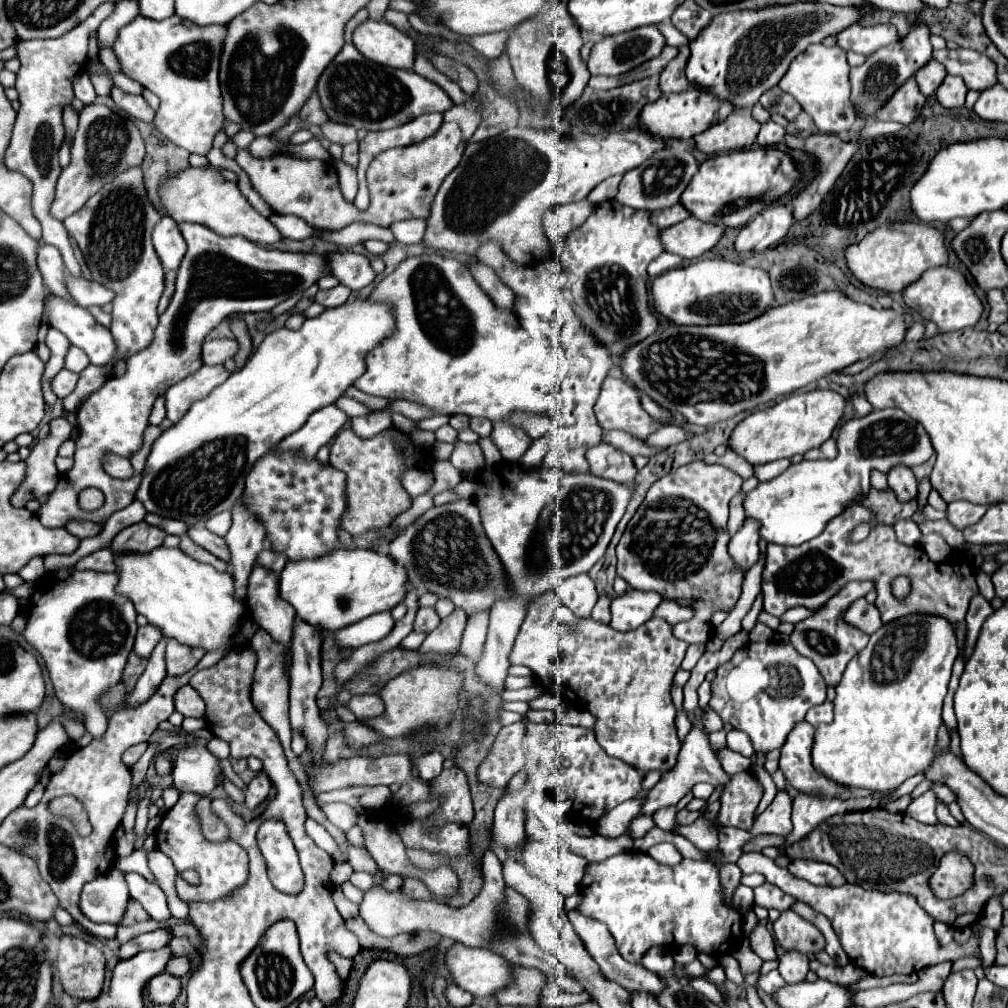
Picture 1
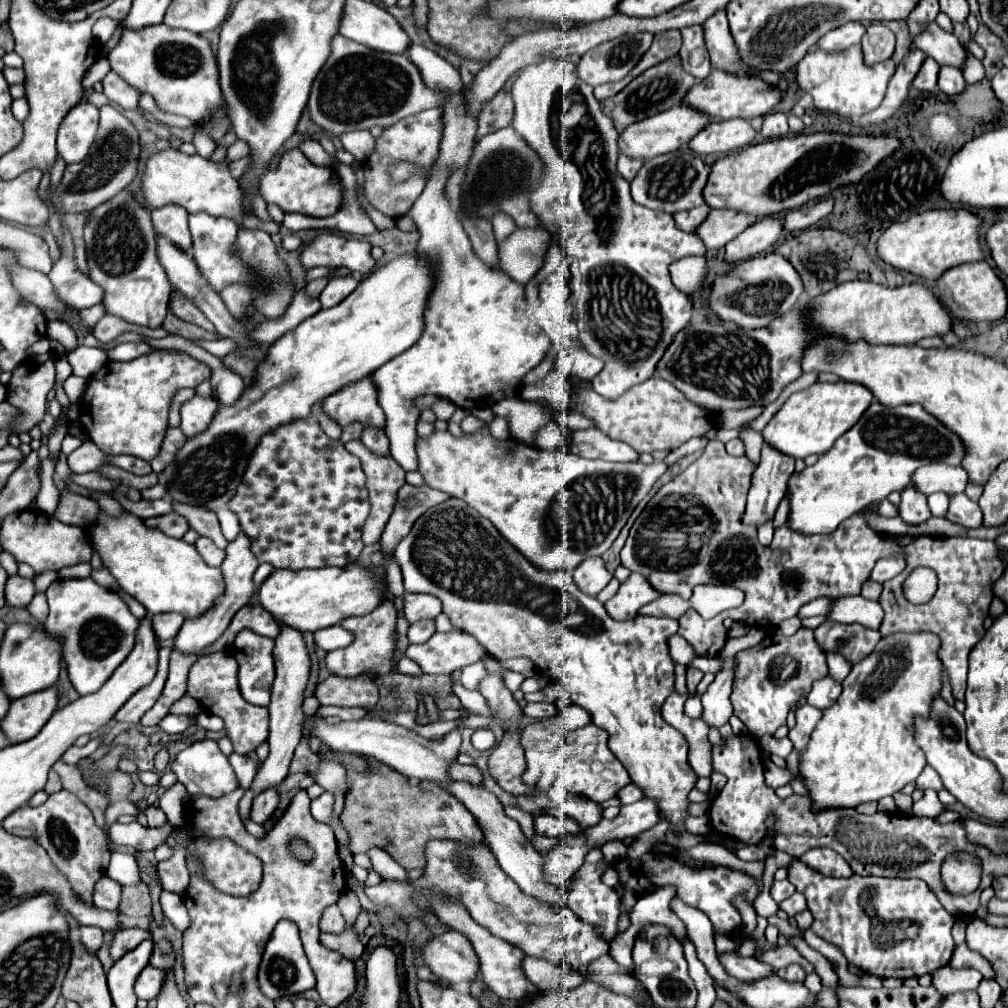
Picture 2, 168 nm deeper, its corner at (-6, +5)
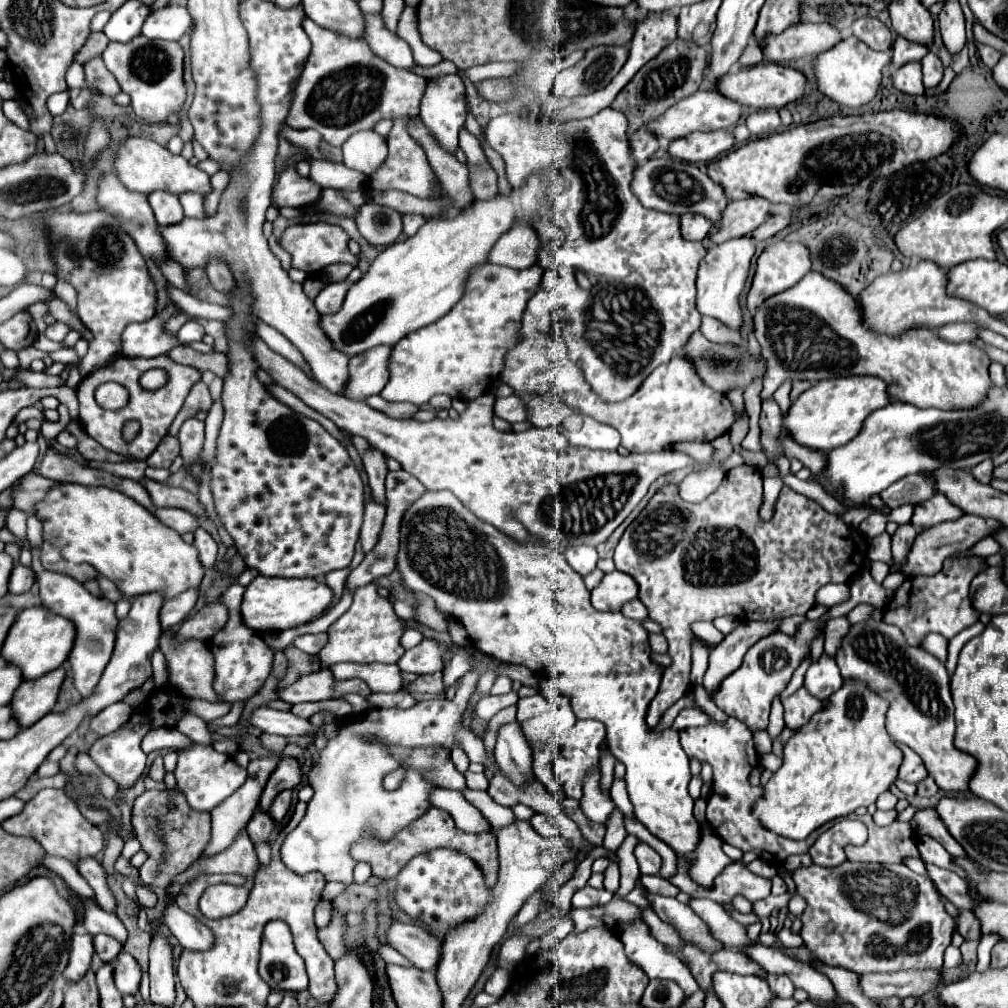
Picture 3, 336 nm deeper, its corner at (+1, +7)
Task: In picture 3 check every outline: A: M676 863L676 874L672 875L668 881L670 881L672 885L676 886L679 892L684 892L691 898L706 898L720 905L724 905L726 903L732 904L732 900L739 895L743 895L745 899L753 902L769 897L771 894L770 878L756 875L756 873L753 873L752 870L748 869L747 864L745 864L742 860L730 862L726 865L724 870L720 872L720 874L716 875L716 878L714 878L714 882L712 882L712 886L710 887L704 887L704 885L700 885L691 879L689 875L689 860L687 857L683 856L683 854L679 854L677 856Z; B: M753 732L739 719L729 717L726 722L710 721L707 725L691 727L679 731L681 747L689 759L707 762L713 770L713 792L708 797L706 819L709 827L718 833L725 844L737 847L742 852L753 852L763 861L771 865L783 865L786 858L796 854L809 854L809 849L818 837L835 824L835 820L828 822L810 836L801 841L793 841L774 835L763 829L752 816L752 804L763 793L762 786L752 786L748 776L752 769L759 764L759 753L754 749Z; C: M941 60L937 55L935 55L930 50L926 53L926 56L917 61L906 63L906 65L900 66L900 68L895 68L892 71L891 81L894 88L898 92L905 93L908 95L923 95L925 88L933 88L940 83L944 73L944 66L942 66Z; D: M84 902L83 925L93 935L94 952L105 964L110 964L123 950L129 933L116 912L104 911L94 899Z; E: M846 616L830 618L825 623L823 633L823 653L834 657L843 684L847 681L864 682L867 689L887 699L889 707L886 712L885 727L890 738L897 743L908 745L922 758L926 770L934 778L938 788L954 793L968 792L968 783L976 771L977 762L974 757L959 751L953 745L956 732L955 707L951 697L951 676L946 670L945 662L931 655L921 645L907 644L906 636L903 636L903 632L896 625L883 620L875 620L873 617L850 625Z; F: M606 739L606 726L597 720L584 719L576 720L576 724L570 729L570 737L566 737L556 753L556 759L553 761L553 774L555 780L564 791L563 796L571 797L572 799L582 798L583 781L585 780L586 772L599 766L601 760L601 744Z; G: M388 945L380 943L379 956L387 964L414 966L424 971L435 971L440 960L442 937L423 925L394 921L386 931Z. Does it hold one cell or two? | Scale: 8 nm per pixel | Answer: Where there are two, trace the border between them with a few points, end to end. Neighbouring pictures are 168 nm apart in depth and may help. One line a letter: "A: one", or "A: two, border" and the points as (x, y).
A: one
B: one
C: two, border (919, 61), (922, 75), (921, 82), (924, 88)
D: two, border (93, 935), (96, 933), (109, 935), (115, 938), (122, 946)
E: two, border (850, 625), (840, 640), (834, 656)
F: one
G: two, border (388, 945), (397, 950), (411, 965)

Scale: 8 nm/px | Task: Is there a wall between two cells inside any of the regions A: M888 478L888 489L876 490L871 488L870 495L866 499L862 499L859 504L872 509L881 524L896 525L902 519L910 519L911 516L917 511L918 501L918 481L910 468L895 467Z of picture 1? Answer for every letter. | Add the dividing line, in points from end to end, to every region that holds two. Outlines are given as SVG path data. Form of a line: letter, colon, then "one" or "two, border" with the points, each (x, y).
A: two, border (888, 489), (892, 491), (900, 502), (915, 499)

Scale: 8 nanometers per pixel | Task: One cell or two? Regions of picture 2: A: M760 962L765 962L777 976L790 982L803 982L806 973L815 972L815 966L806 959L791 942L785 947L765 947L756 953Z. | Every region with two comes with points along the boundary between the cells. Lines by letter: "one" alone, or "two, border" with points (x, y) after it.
A: two, border (775, 971), (785, 965), (797, 963), (806, 972)

